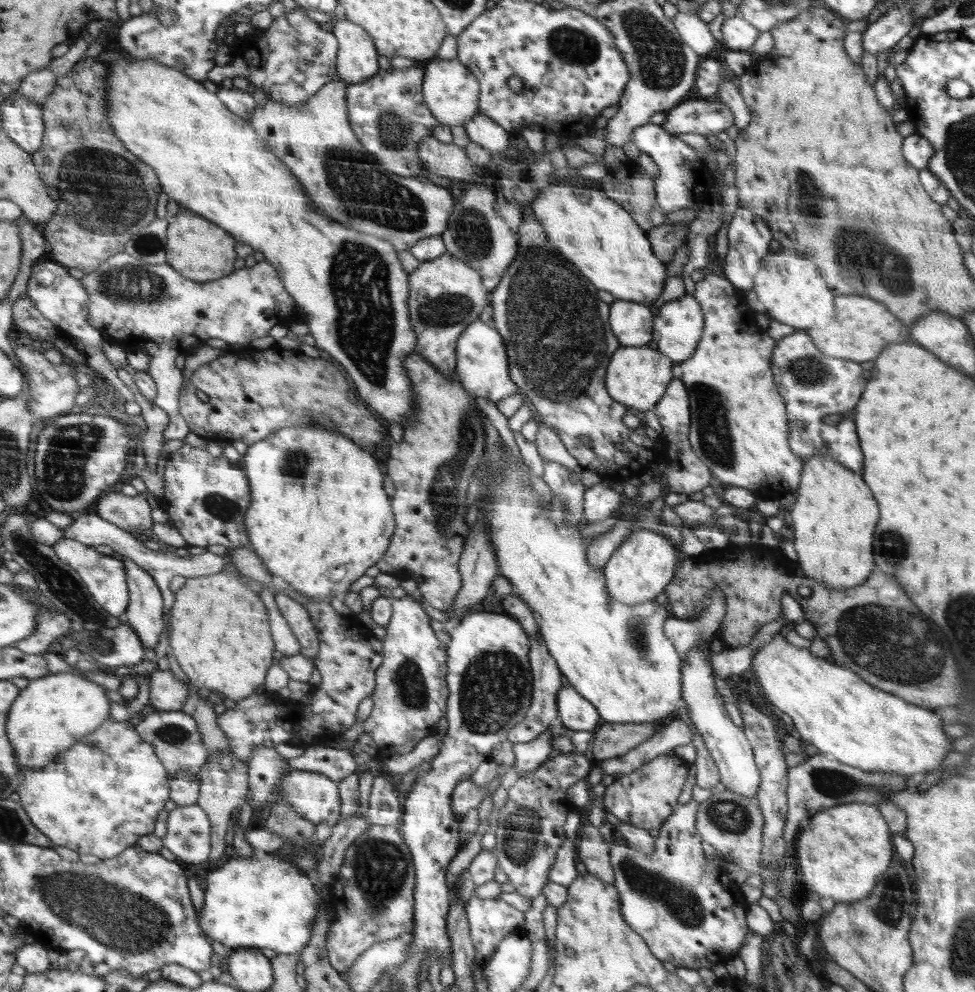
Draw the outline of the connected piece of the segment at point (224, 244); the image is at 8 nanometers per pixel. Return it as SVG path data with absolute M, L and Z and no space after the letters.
M193 211L170 216L168 256L169 264L195 282L212 282L230 277L236 271L237 238L218 223Z

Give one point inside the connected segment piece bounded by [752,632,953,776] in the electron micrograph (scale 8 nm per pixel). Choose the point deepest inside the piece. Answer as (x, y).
(837, 713)

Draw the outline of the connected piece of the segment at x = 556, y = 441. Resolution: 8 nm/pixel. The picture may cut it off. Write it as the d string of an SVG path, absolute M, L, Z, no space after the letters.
M539 422L536 433L536 441L540 458L544 460L553 460L566 466L571 472L579 475L583 468L577 463L577 460L566 450L562 441L557 437L556 431L543 422Z

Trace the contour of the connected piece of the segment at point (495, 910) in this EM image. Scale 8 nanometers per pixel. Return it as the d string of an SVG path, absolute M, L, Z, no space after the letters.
M473 894L465 902L465 911L475 956L481 963L494 954L500 939L525 924L525 912L498 897L482 900Z

